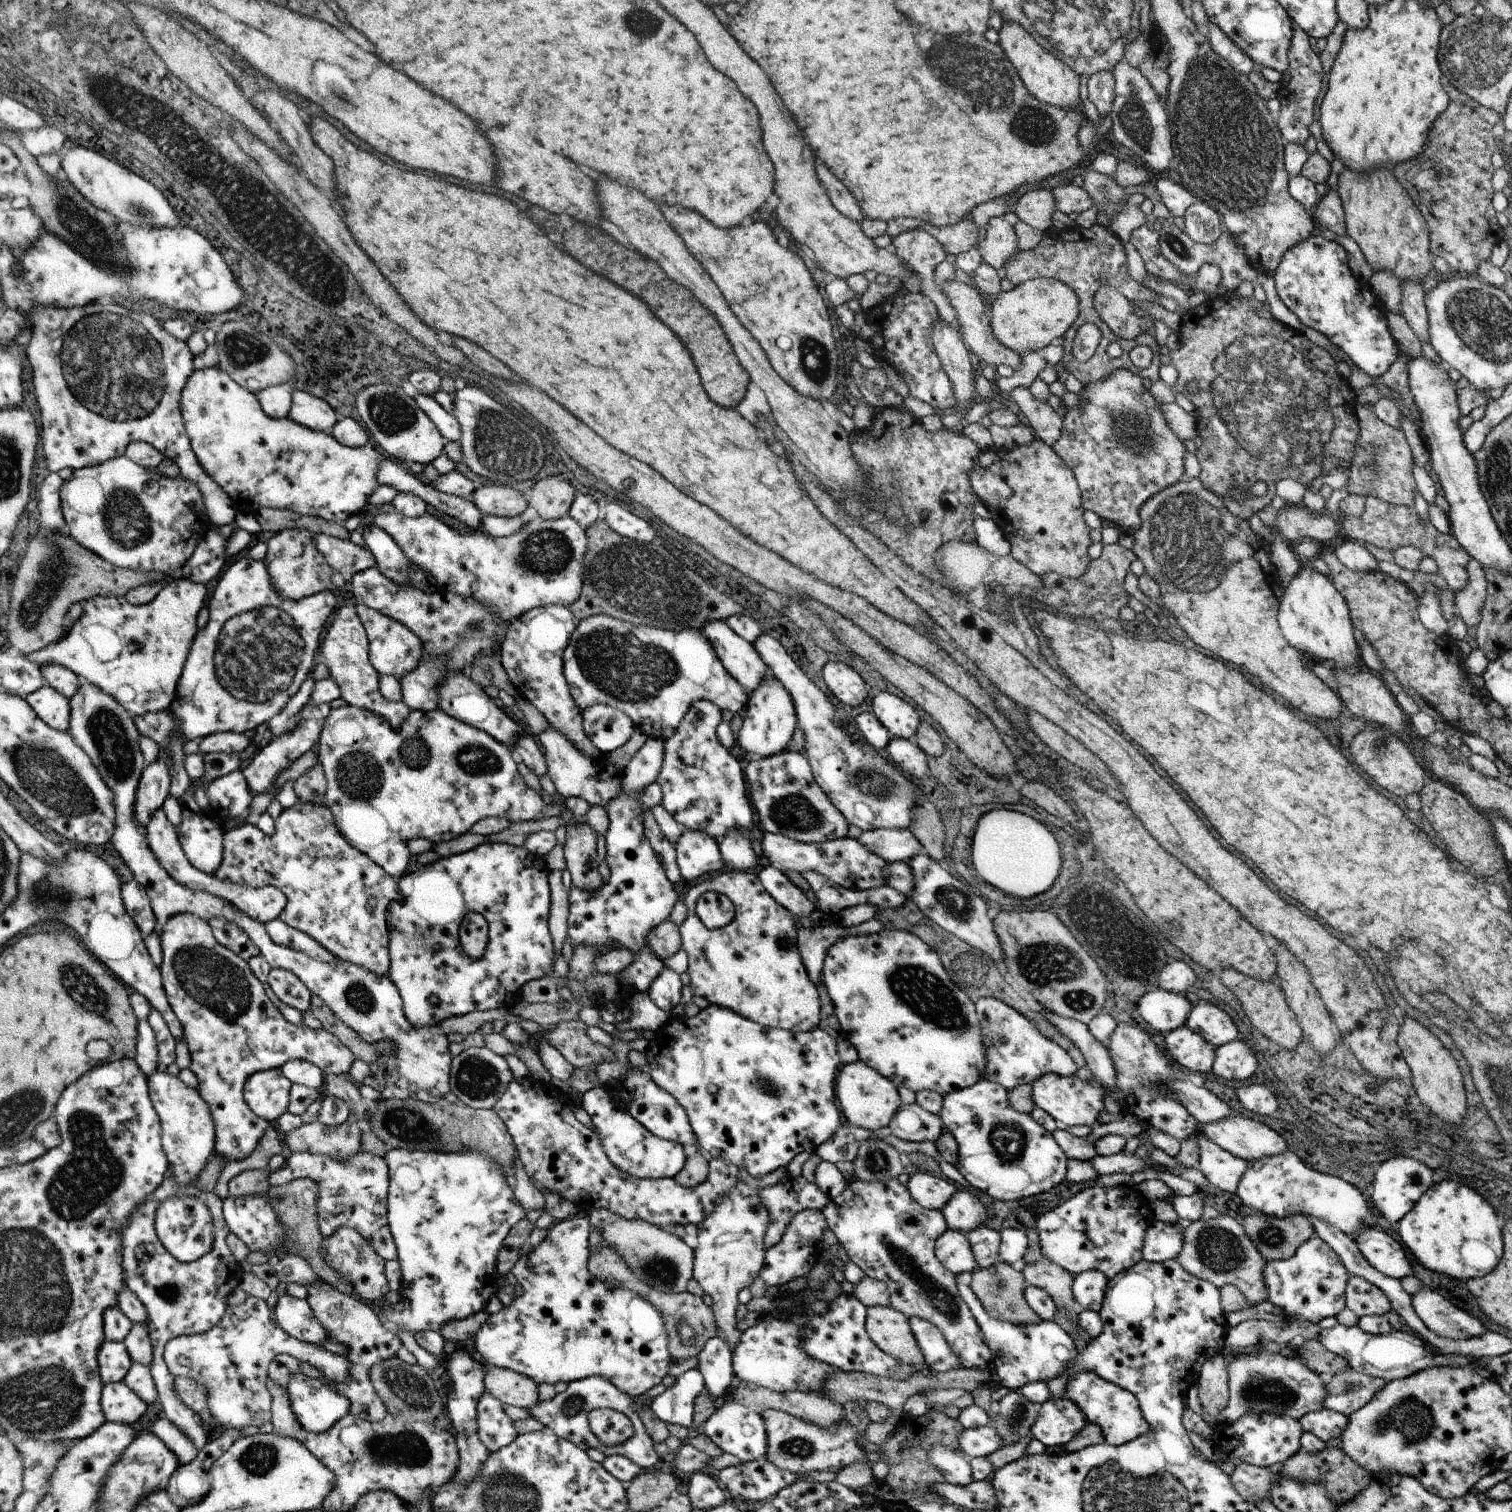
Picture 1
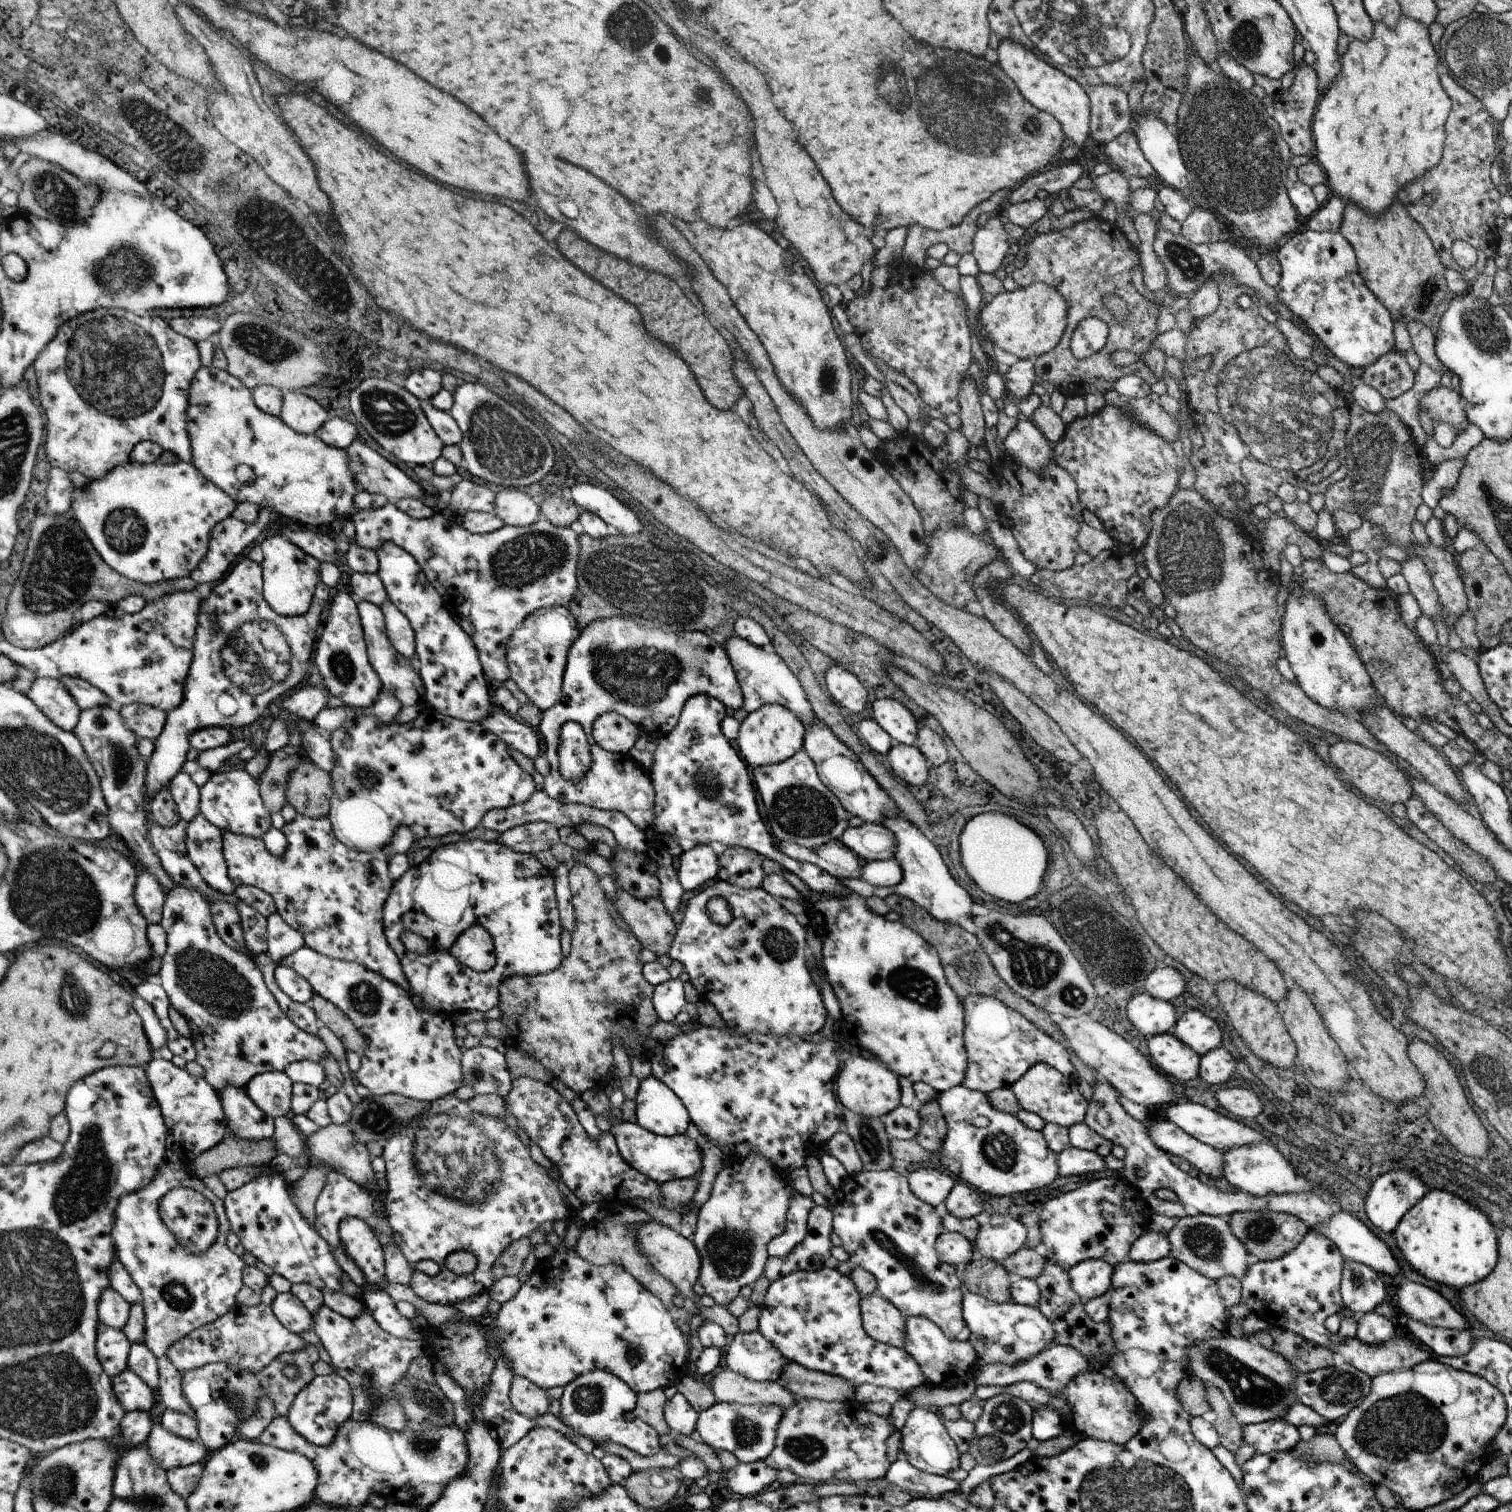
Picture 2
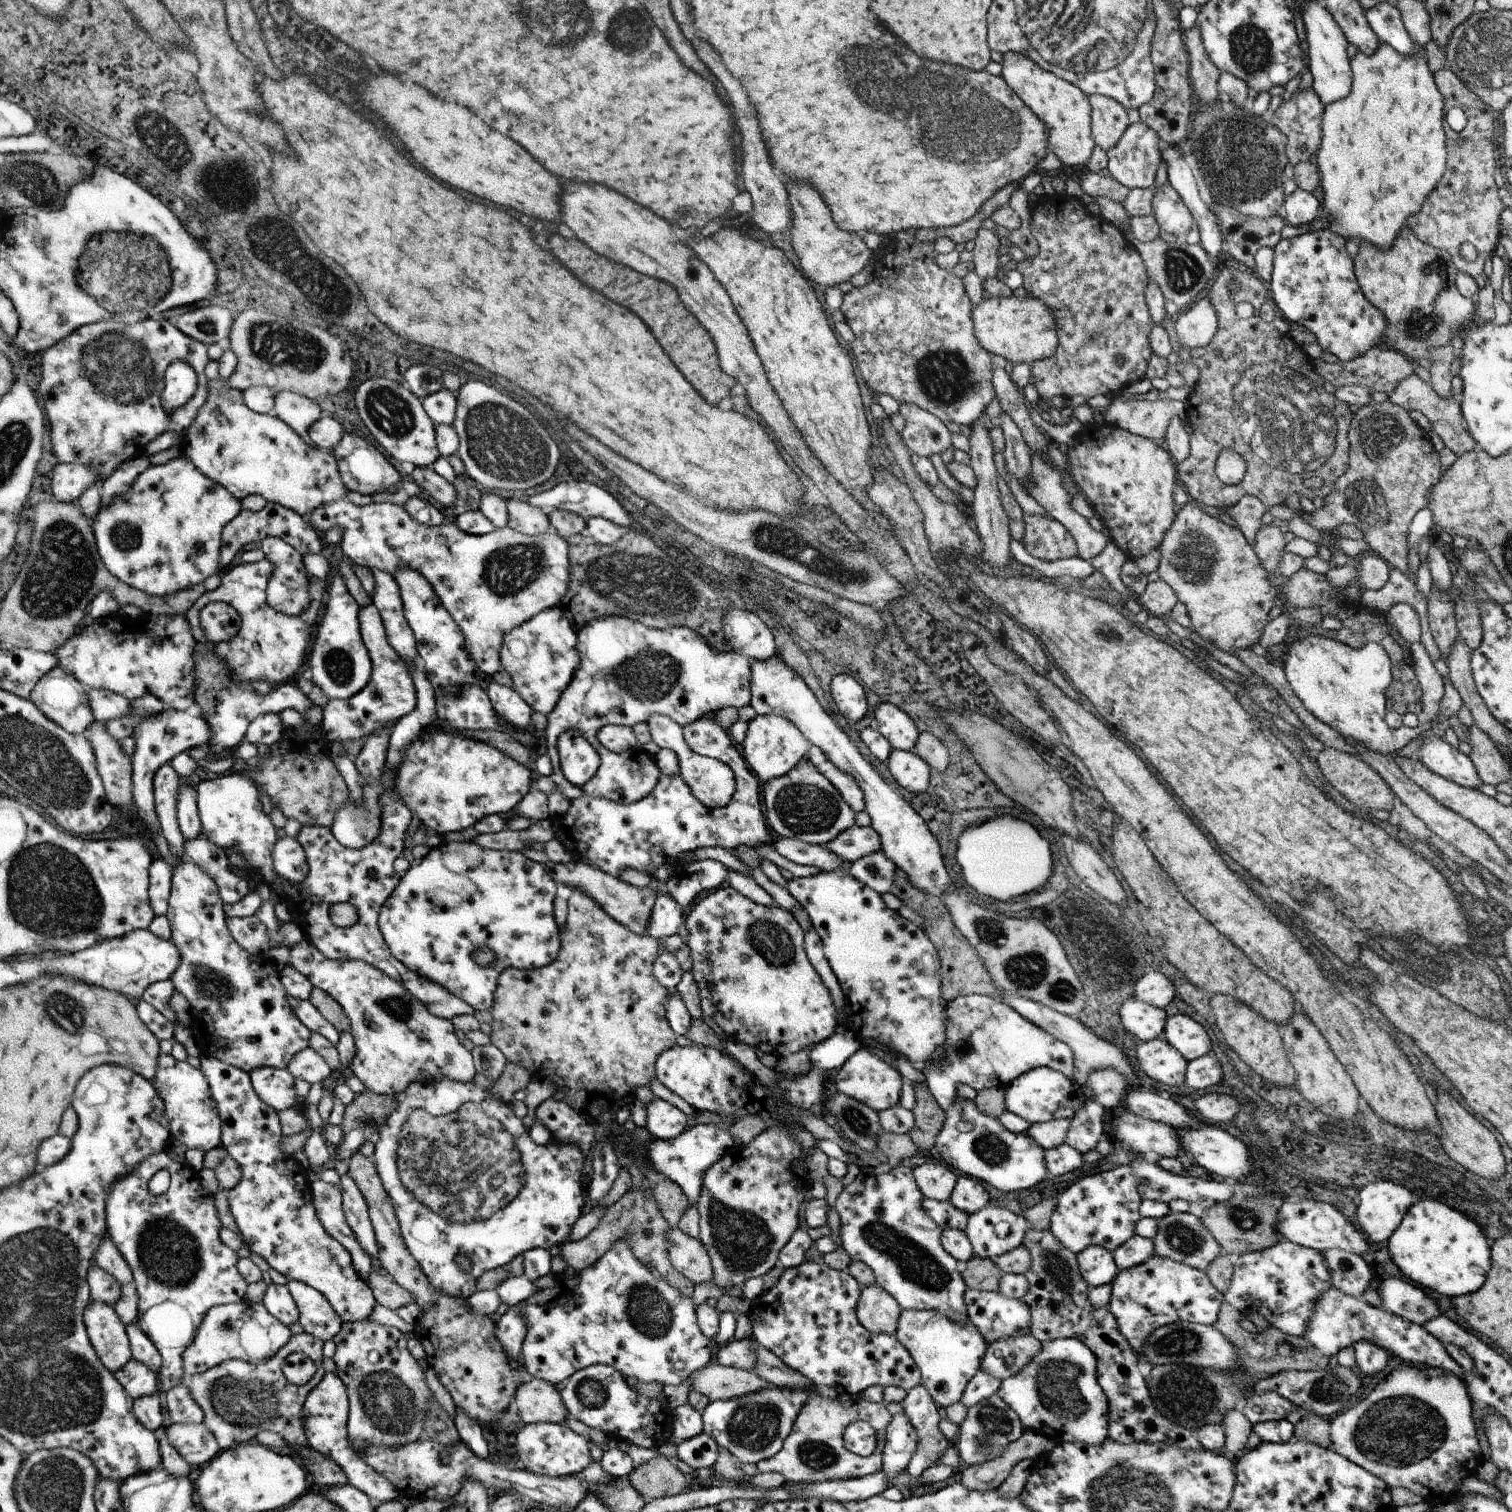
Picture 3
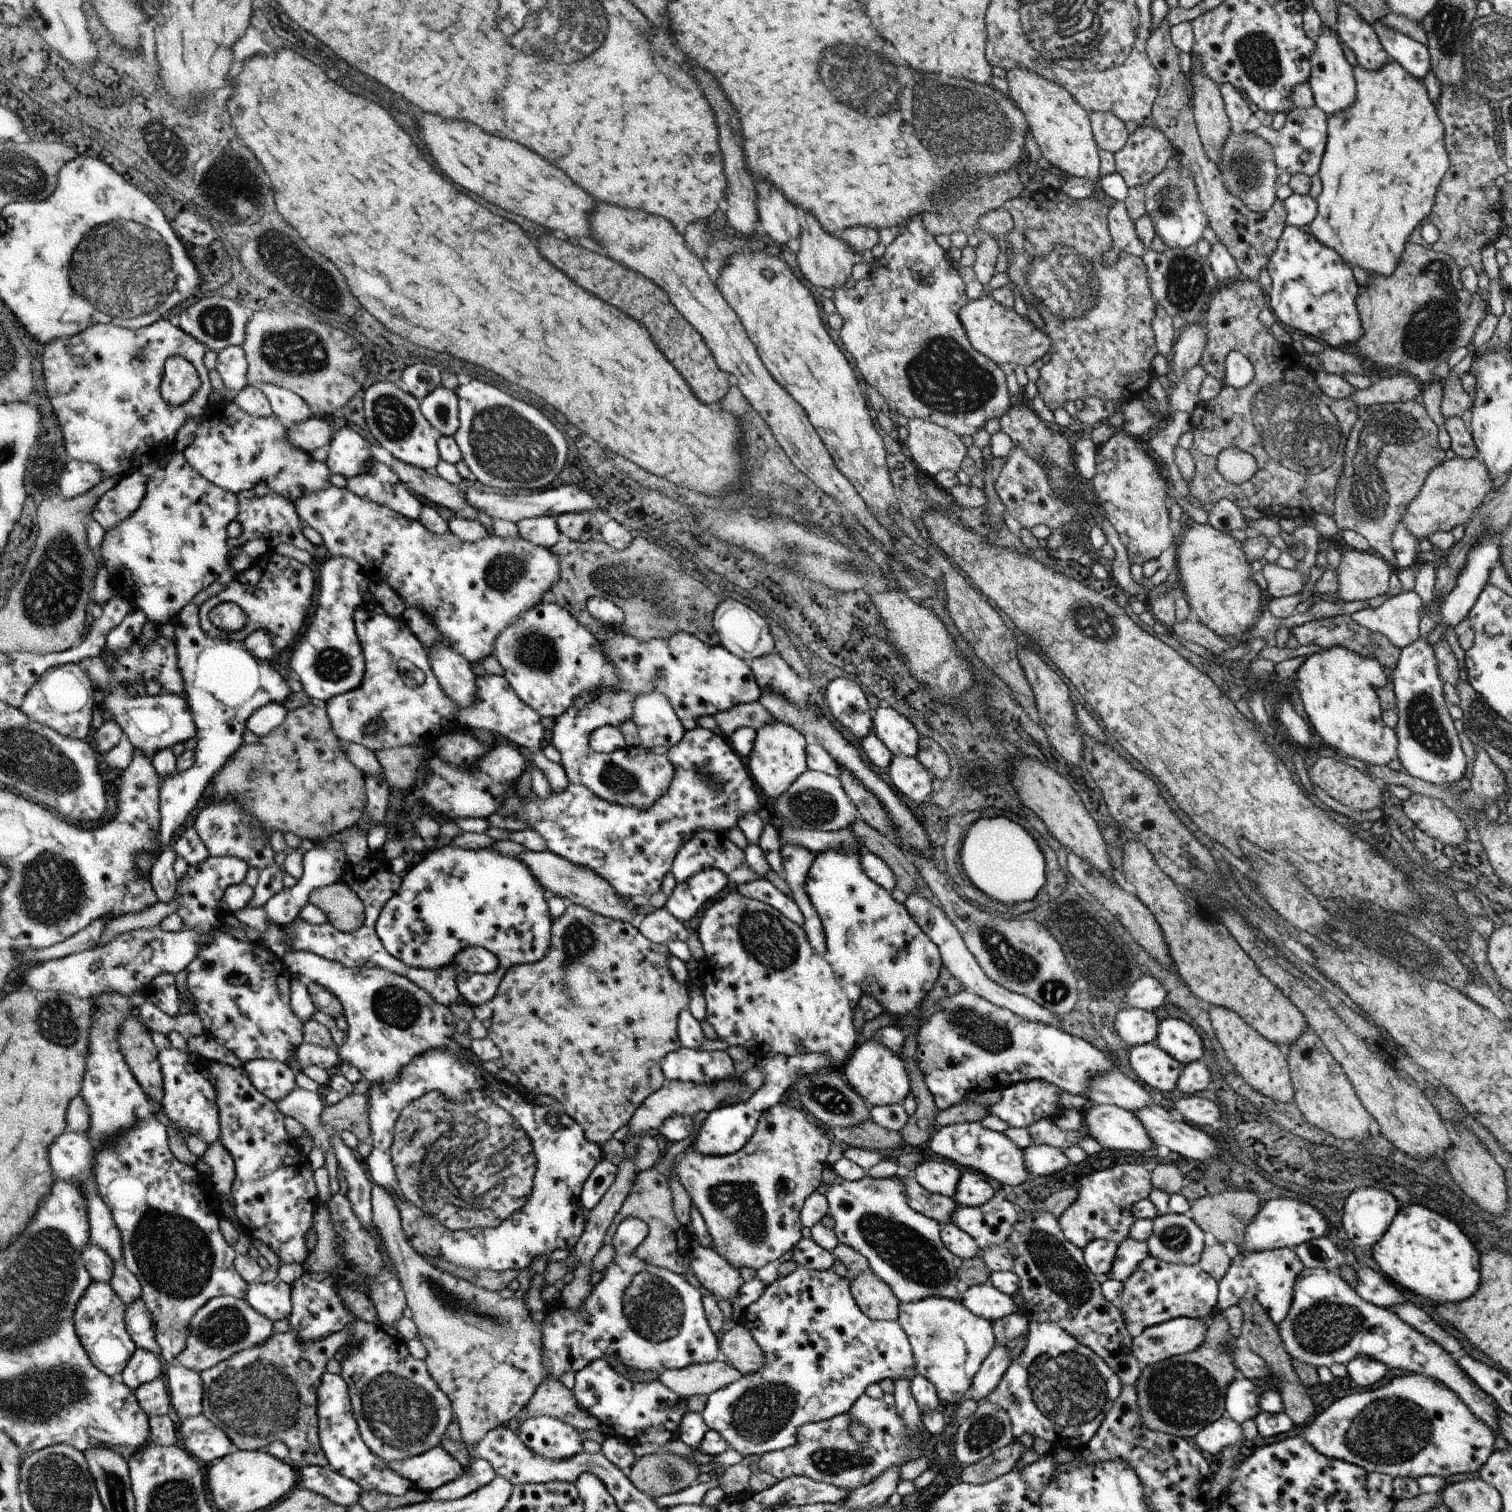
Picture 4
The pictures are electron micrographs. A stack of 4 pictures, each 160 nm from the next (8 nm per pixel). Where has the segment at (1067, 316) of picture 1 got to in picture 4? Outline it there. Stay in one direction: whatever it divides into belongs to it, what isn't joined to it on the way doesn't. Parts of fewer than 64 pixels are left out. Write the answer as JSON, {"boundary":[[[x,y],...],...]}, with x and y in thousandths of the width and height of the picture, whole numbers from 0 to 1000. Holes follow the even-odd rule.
{"boundary":[[[649,196],[638,202],[638,208],[634,208],[634,210],[638,210],[638,218],[643,221],[643,229],[646,229],[645,231],[655,237],[656,239],[667,239],[679,243],[688,238],[696,231],[696,225],[691,217],[690,219],[685,216],[681,211],[659,200],[656,196]]]}

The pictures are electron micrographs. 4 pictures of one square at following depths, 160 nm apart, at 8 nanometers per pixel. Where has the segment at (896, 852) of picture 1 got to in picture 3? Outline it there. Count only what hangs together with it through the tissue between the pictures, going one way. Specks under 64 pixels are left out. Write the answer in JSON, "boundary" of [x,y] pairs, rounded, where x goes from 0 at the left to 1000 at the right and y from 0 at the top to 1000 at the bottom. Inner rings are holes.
{"boundary":[[[565,546],[546,560],[562,573],[571,566],[583,563],[582,553],[578,548]]]}

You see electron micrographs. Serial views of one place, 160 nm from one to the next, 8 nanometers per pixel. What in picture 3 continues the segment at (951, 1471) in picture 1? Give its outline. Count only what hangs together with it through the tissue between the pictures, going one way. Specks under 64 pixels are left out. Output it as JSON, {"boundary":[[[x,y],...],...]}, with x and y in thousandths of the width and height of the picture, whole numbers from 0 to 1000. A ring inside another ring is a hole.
{"boundary":[[[610,915],[601,920],[599,925],[595,929],[598,934],[599,934],[599,937],[602,938],[603,943],[607,946],[607,958],[606,958],[606,962],[603,963],[603,966],[602,966],[602,968],[601,968],[599,972],[603,978],[607,978],[612,971],[619,969],[620,964],[624,962],[624,959],[628,958],[630,954],[628,954],[622,946],[624,933],[619,930],[619,927],[615,923],[615,921]]]}

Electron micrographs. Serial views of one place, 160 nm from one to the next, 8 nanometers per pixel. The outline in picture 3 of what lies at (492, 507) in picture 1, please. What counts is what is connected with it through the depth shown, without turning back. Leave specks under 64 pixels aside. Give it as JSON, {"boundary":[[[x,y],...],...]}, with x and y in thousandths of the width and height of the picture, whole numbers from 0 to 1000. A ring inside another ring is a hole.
{"boundary":[[[344,329],[335,331],[336,337],[336,349],[340,351],[351,354],[362,353],[364,347],[363,341],[357,338],[357,336],[351,335],[349,332]]]}

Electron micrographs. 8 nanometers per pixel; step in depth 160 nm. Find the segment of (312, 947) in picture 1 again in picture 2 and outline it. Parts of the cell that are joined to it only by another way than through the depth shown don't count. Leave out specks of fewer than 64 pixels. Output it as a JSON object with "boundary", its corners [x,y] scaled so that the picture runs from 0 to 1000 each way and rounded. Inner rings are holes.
{"boundary":[[[183,603],[177,607],[177,630],[183,638],[202,624],[200,618],[190,612]]]}

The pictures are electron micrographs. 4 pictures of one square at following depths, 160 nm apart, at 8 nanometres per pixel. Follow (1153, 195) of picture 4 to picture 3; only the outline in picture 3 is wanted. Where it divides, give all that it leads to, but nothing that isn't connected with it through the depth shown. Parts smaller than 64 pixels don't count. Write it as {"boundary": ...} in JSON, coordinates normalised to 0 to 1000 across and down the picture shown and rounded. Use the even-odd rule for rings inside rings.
{"boundary":[[[774,122],[767,122],[766,124],[763,124],[763,126],[763,143],[767,151],[778,157],[784,156],[788,152],[790,144],[780,128]]]}

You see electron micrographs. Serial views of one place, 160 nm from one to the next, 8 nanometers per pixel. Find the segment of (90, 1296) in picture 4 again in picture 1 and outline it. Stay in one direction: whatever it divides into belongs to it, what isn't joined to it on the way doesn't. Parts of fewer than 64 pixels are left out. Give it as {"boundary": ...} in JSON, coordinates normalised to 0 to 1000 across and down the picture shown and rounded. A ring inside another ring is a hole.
{"boundary":[[[69,886],[66,892],[65,899],[66,909],[69,916],[81,913],[89,902],[82,888]]]}

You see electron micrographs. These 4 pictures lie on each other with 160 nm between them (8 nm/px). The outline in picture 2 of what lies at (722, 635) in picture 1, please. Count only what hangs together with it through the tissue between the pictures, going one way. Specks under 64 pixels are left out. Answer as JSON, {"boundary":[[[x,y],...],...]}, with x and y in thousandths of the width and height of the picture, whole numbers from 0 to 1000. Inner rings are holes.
{"boundary":[[[489,420],[481,421],[478,426],[488,446],[489,453],[491,456],[491,468],[495,471],[499,470],[505,466],[517,466],[521,468],[531,478],[532,480],[537,476],[541,476],[534,464],[528,448],[521,442],[518,435],[513,432],[507,432],[504,428],[500,427]]]}

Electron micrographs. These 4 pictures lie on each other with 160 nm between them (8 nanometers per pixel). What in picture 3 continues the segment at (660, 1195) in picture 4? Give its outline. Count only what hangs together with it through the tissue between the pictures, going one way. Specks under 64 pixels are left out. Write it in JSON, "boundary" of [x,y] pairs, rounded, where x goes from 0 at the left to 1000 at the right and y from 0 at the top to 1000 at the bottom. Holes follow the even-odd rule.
{"boundary":[[[425,782],[425,788],[417,787],[408,795],[401,800],[399,806],[397,807],[397,811],[393,812],[388,819],[384,821],[376,821],[371,825],[371,831],[375,837],[378,837],[381,841],[390,839],[392,837],[401,829],[407,820],[415,820],[415,824],[418,827],[420,832],[426,835],[429,839],[440,845],[444,851],[447,851],[452,856],[458,858],[460,849],[456,848],[454,844],[451,844],[444,835],[444,823],[442,822],[442,815],[444,811],[438,804],[436,797],[433,790],[427,782]]]}

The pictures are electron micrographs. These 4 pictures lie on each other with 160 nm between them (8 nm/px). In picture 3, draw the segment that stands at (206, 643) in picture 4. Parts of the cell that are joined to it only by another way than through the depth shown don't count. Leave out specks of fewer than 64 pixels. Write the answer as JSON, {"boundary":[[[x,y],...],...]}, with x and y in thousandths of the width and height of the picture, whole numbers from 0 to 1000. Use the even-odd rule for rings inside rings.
{"boundary":[[[139,424],[137,426],[130,425],[129,427],[129,446],[131,456],[130,456],[130,469],[128,471],[135,475],[139,480],[140,488],[138,489],[137,497],[138,501],[145,501],[145,499],[149,496],[156,495],[163,488],[163,481],[165,481],[167,477],[175,472],[185,472],[190,468],[194,469],[200,472],[203,472],[206,469],[207,465],[204,460],[193,452],[183,452],[176,459],[171,459],[167,454],[163,454],[155,448],[155,444],[143,433],[143,429]]]}

